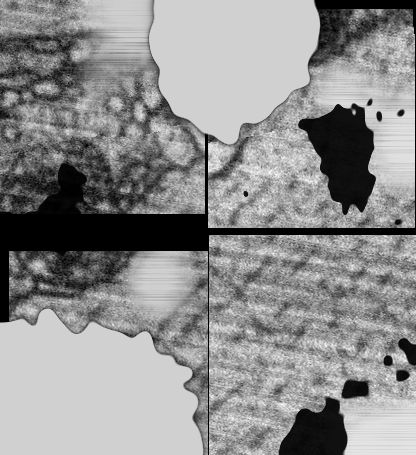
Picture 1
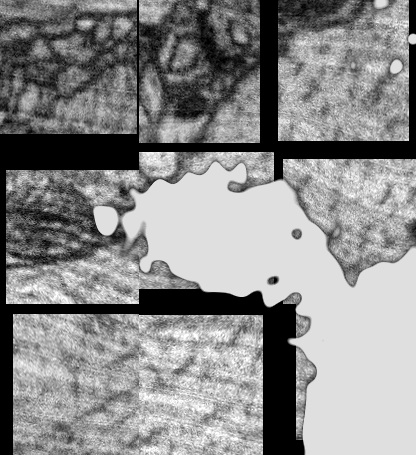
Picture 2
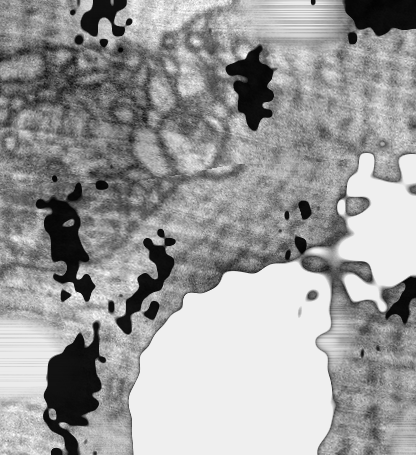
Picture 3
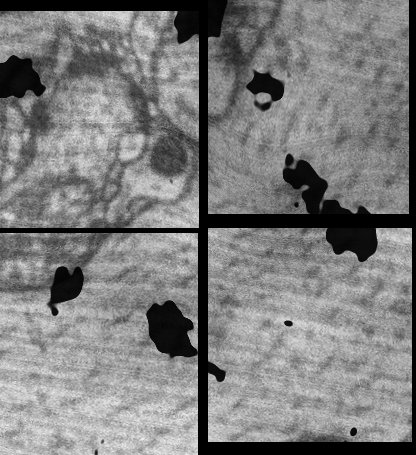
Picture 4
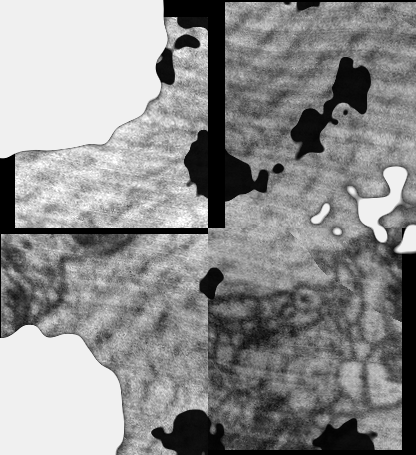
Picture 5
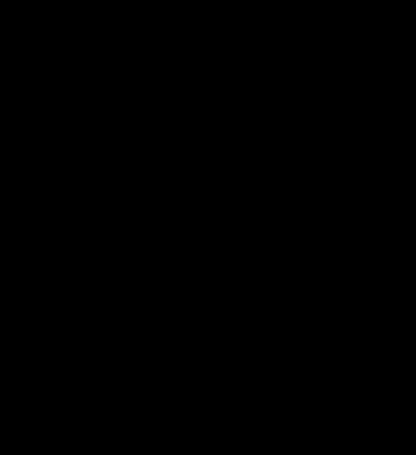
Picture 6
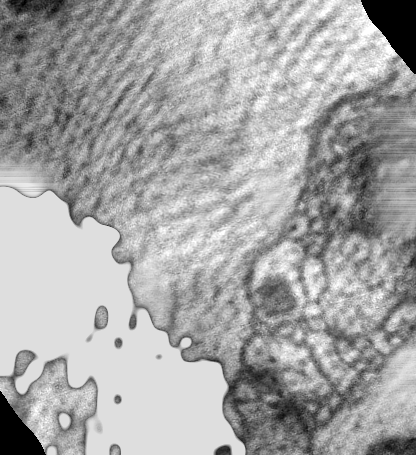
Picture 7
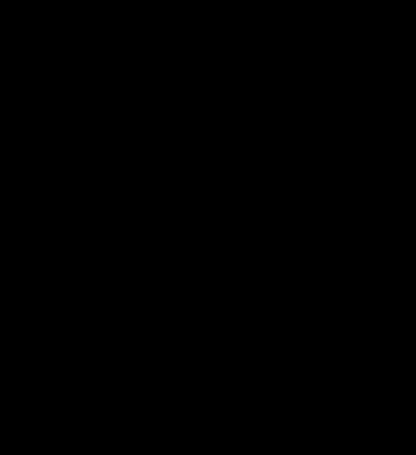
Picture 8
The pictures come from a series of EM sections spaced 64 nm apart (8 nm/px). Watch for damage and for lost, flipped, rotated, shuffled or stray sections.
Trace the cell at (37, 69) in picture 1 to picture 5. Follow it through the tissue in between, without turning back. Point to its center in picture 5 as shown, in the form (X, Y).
(243, 309)

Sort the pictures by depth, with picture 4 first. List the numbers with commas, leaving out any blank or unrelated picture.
4, 7, 5, 3, 1, 2

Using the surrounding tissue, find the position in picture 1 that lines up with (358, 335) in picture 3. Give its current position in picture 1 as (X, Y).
(364, 336)

